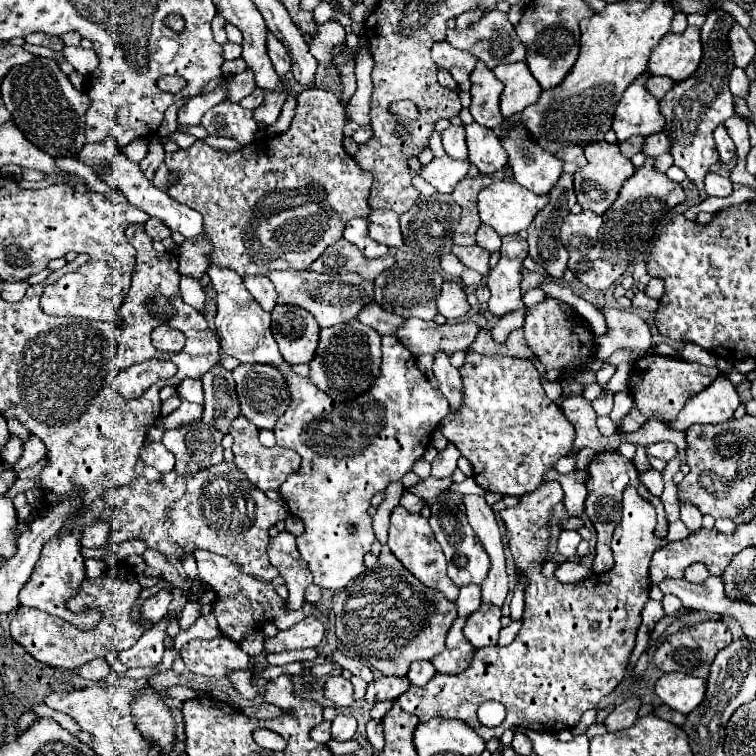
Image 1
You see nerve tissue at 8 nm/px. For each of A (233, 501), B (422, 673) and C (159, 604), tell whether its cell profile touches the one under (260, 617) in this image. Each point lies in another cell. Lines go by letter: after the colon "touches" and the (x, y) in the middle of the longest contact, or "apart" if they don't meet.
A: touches (232, 562)
B: apart
C: apart

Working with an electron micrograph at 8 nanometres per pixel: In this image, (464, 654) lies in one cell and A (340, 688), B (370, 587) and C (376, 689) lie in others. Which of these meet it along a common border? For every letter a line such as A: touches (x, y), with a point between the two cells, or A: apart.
A: apart
B: touches (445, 640)
C: apart

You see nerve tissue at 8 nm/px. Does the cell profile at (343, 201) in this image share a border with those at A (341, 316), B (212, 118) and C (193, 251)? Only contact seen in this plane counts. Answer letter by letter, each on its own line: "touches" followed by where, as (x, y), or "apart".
A: touches (287, 269)
B: touches (248, 143)
C: touches (212, 247)

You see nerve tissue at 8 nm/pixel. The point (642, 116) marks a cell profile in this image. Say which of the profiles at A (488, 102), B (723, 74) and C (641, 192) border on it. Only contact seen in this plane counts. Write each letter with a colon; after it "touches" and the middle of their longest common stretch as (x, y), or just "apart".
A: apart
B: touches (661, 114)
C: apart

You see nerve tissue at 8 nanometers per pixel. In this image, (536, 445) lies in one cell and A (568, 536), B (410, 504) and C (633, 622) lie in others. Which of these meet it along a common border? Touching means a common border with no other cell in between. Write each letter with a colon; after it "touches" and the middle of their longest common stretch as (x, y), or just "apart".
A: apart
B: apart
C: touches (532, 491)

